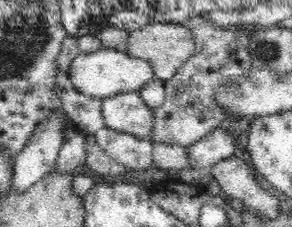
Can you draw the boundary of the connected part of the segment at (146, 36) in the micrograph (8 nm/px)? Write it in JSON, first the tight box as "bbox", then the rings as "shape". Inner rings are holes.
{"bbox":[127,19,195,81],"shape":[[[157,19],[134,32],[129,32],[127,54],[146,60],[154,66],[156,76],[162,81],[172,78],[180,67],[188,62],[188,58],[195,51],[193,33],[185,24],[178,24],[171,20]]]}

